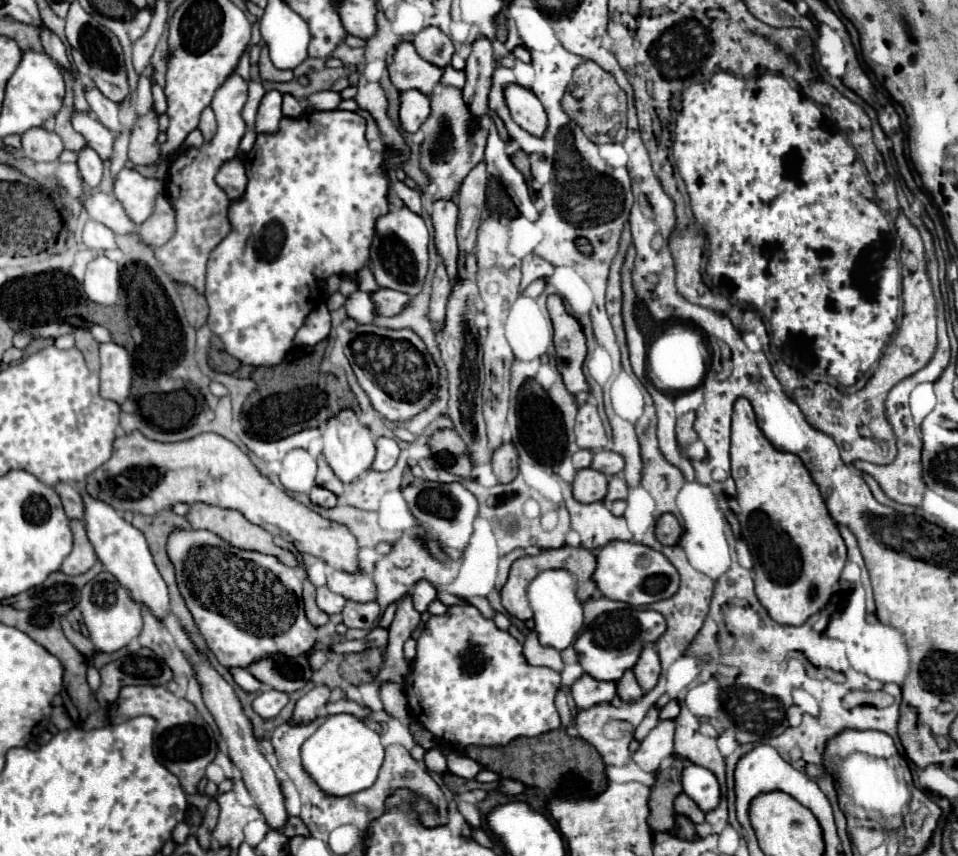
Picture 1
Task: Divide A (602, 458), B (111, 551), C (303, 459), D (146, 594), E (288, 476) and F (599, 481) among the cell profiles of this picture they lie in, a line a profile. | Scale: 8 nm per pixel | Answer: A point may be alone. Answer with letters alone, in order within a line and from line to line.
A
B D
C E
F

